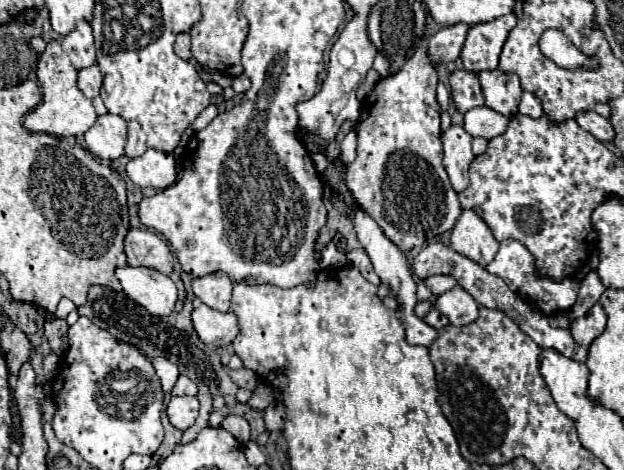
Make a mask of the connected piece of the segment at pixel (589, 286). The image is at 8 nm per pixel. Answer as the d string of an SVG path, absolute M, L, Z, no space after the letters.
M591 270L583 280L581 280L581 288L579 288L579 296L577 296L577 302L575 306L571 308L569 312L569 320L575 320L583 314L587 314L587 310L597 304L599 296L603 294L605 286L601 284L601 278L597 274L597 270Z

